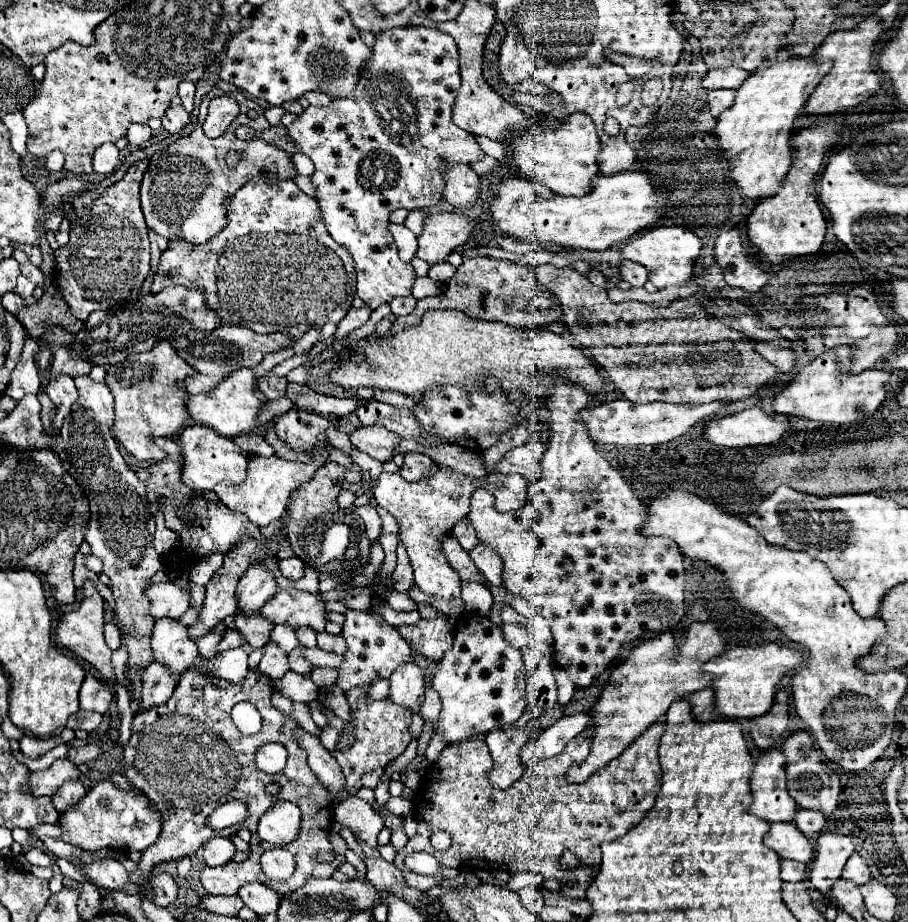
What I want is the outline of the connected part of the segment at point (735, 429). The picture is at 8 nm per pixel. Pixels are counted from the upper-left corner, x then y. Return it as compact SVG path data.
M759 407L745 409L711 421L705 429L705 439L721 447L747 447L747 445L773 445L781 435L789 433L787 423L761 411Z

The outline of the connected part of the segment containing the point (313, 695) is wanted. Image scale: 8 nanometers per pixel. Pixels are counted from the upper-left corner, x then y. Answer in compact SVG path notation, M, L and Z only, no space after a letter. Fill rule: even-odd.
M289 671L283 681L271 681L271 685L279 691L283 691L289 699L293 701L303 701L303 703L311 703L319 697L319 689L317 685L313 685L311 677L307 675L299 675L295 671Z

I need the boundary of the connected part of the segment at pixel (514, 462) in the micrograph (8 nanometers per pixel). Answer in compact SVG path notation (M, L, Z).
M527 441L523 447L511 449L503 463L495 465L495 471L499 473L519 473L529 483L535 483L541 477L541 459L545 453L545 443L541 441Z

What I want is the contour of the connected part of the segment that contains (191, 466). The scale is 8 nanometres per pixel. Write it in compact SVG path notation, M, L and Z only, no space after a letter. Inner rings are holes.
M193 425L183 429L181 433L181 449L185 455L185 465L183 465L183 483L195 491L209 493L213 487L221 481L229 481L231 485L241 485L245 481L247 473L247 463L249 457L231 441L221 437L209 427L203 425Z

